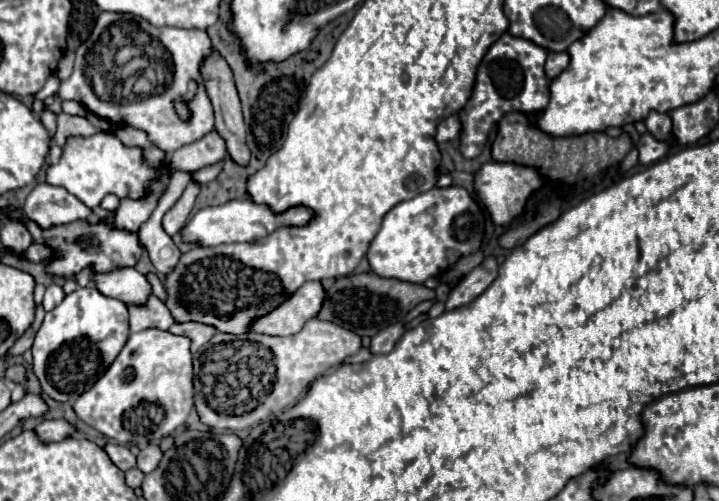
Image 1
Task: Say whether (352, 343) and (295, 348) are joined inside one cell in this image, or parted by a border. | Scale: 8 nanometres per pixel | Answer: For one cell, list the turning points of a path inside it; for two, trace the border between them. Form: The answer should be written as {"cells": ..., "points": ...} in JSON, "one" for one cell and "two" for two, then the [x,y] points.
{"cells":"one","points":[[339,346],[299,338]]}

